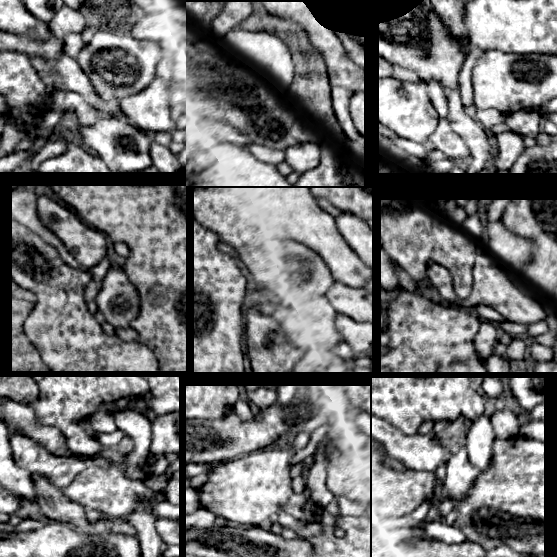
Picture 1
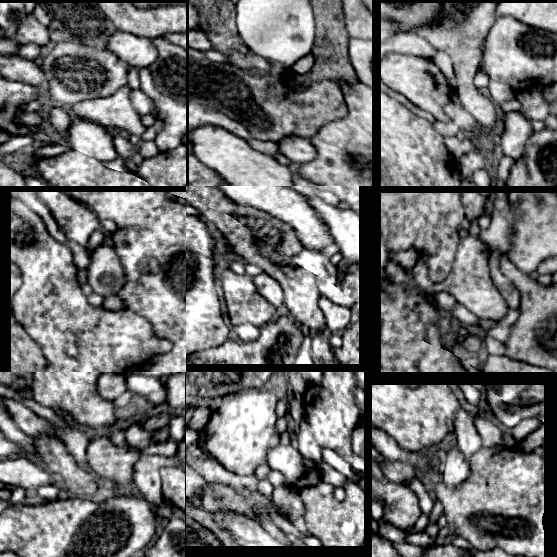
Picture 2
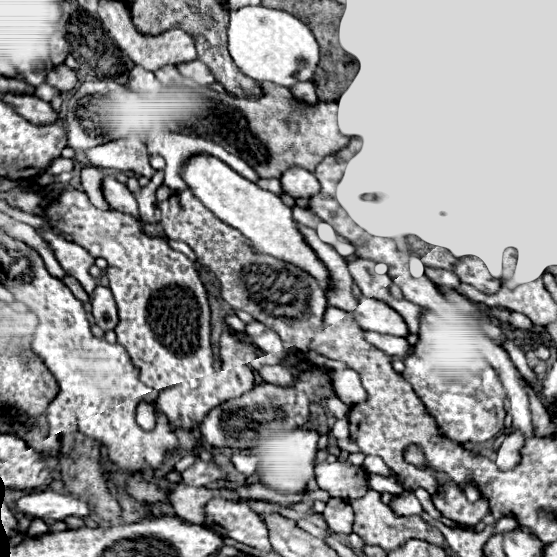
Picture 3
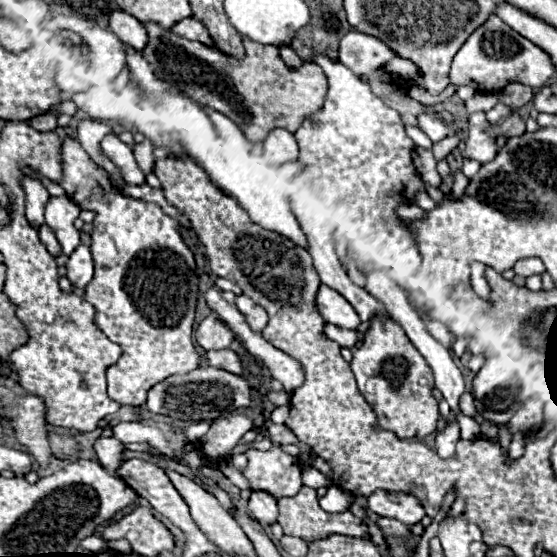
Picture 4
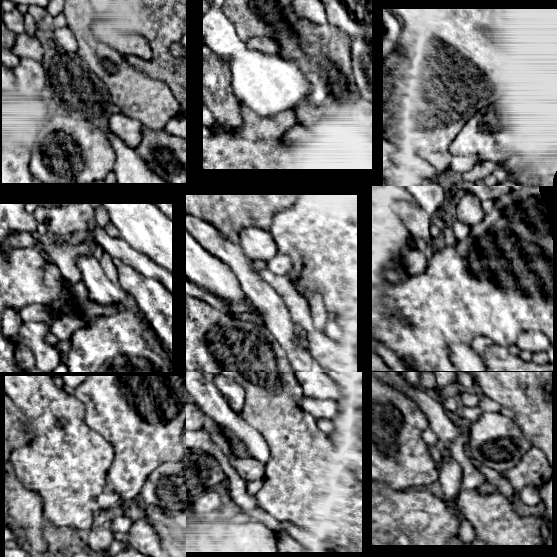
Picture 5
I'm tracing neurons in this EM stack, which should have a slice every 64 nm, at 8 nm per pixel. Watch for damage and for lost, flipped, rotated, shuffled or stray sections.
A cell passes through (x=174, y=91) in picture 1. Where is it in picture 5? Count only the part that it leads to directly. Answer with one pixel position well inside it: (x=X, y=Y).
(x=65, y=151)

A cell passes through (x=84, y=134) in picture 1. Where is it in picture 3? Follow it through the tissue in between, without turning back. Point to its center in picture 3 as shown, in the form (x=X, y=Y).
(x=118, y=198)

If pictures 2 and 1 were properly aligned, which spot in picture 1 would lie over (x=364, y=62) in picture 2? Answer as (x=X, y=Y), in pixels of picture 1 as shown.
(x=345, y=112)

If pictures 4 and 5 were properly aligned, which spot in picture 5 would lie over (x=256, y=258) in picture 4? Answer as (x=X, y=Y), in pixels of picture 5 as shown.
(x=229, y=350)

